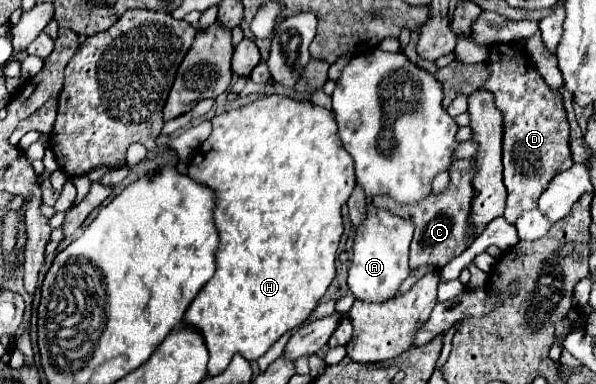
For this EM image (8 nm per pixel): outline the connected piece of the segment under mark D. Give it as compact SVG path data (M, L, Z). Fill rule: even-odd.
M500 43L490 47L490 77L482 85L496 97L498 109L504 113L504 185L508 189L508 205L504 219L516 223L524 211L538 207L538 197L550 185L556 173L572 167L570 125L560 91L552 91L548 83L530 65L524 47L516 43Z

